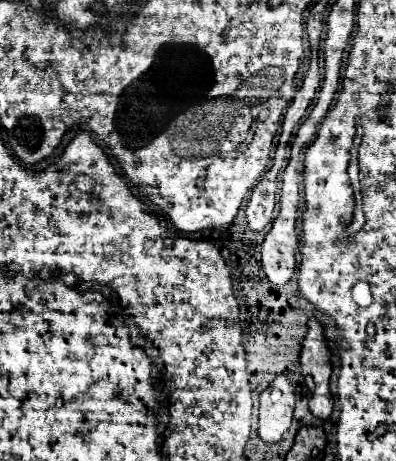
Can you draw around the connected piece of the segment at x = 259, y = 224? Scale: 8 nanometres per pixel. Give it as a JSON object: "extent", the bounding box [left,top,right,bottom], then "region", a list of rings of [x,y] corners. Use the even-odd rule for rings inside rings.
{"extent":[246,174,278,230],"region":[[[274,174],[260,180],[258,186],[252,190],[252,198],[246,206],[246,220],[252,230],[264,230],[270,224],[276,206],[276,190],[278,182]]]}

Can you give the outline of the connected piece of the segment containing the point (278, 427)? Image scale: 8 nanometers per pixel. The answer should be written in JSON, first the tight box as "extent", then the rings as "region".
{"extent":[258,372,296,444],"region":[[[286,372],[276,374],[270,386],[260,394],[260,422],[258,434],[264,442],[274,444],[292,424],[292,412],[296,404],[294,384]]]}

